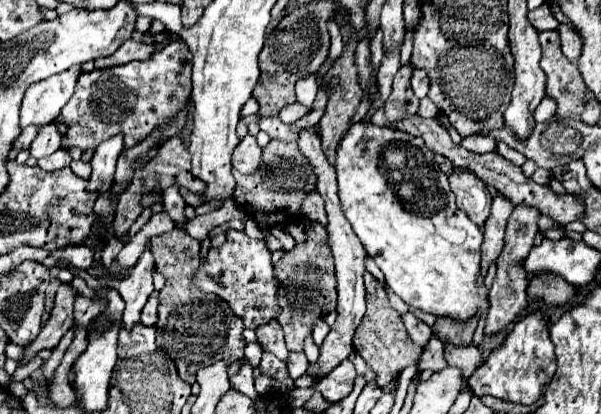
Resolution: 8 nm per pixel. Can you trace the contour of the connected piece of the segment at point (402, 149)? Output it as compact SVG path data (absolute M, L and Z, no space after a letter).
M358 121L348 129L336 149L336 175L338 197L342 201L346 219L360 237L368 255L382 269L388 287L400 299L414 309L422 309L436 317L448 315L458 321L466 321L472 315L484 315L488 311L488 291L484 285L476 285L480 271L482 231L464 211L456 207L456 197L448 185L448 175L434 161L434 153L420 137L408 135L400 129Z

